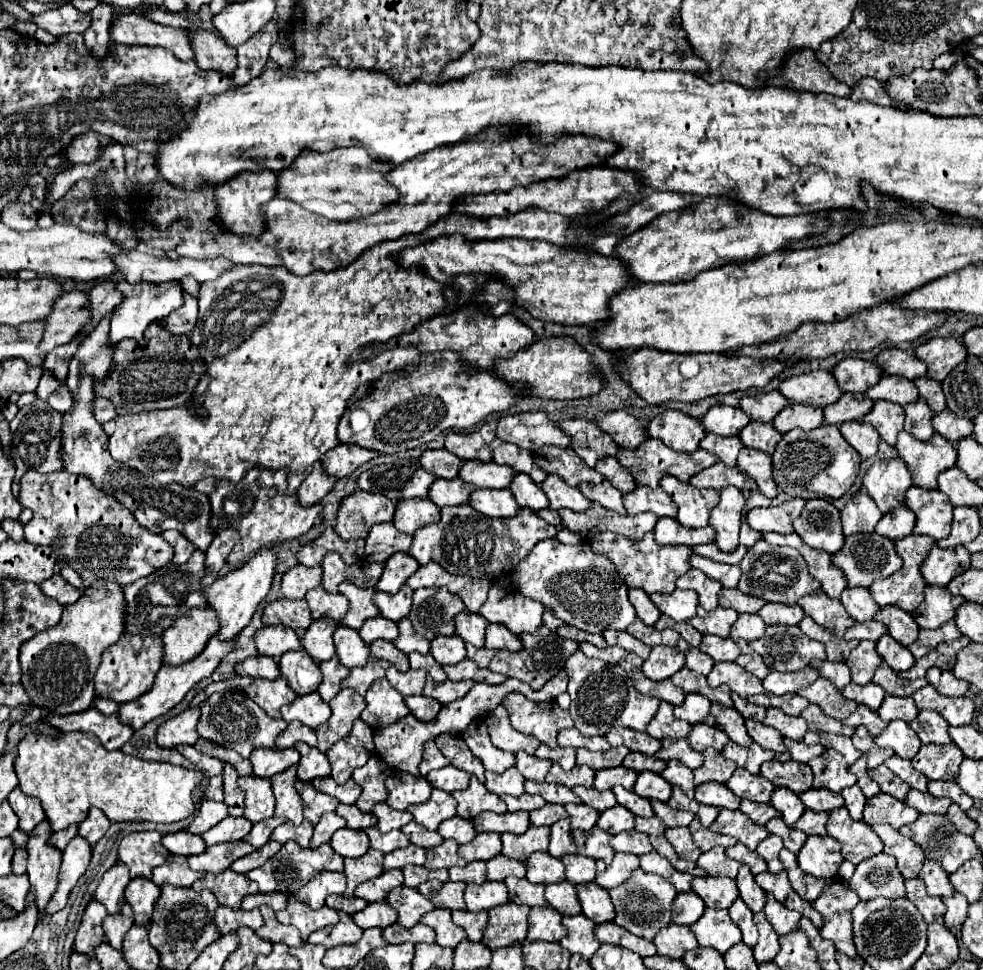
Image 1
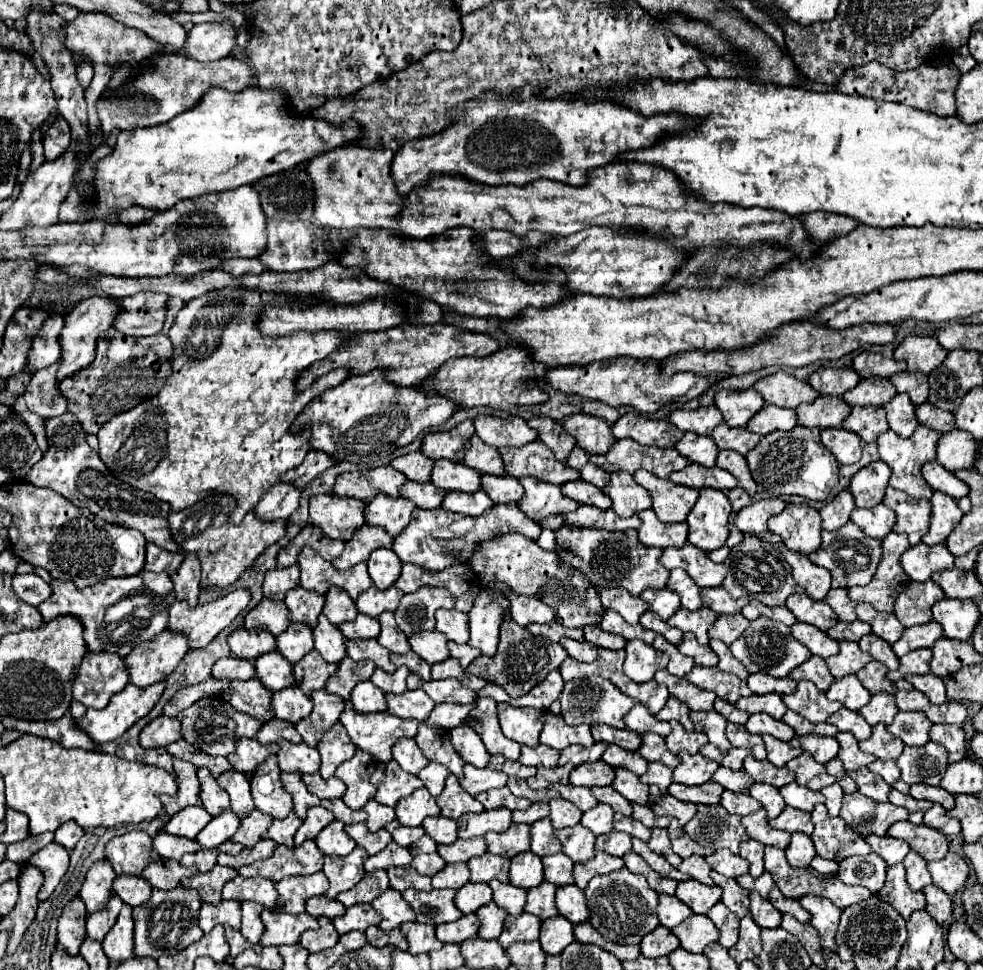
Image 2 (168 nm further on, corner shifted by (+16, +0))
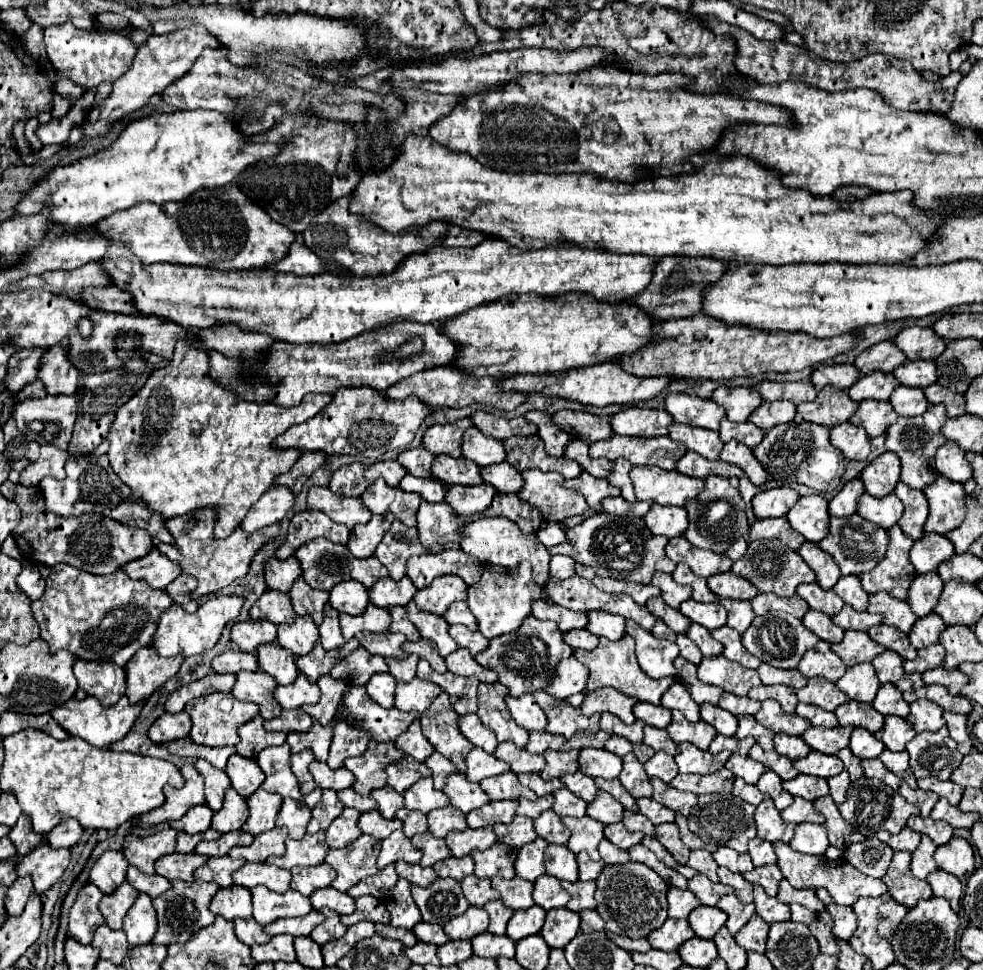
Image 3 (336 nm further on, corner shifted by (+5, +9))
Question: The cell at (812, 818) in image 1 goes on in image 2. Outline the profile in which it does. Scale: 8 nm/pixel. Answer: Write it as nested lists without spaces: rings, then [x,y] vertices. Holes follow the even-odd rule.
[[[786,806],[778,818],[770,820],[770,824],[776,830],[786,830],[786,832],[806,832],[806,834],[812,834],[812,830],[814,830],[814,824],[810,822],[810,814],[802,812],[802,810],[796,810],[792,806]]]

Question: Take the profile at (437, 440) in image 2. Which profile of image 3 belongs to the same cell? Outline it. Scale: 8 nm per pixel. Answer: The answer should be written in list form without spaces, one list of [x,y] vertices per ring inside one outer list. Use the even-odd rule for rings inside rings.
[[[459,419],[457,423],[431,425],[423,435],[423,447],[433,455],[451,455],[461,457],[461,437],[467,427],[471,427],[471,419]]]

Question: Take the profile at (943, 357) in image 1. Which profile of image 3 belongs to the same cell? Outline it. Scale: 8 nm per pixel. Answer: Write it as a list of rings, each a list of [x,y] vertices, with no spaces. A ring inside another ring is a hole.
[[[909,327],[895,337],[895,345],[907,355],[907,359],[937,359],[945,349],[947,341],[933,333],[931,327]]]

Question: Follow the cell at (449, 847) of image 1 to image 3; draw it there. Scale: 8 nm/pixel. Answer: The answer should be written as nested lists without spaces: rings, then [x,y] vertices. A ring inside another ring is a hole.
[[[431,831],[425,833],[417,833],[413,839],[413,845],[419,847],[423,851],[423,859],[419,861],[419,865],[423,867],[431,867],[433,863],[451,857],[451,849],[447,847],[445,839],[437,839]]]

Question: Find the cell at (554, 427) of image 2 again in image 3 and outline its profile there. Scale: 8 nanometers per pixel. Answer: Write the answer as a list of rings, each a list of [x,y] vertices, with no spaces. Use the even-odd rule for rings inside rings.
[[[527,411],[525,419],[539,427],[539,437],[543,439],[547,453],[561,457],[565,451],[565,445],[571,441],[571,435],[567,431],[563,431],[561,427],[557,427],[553,423],[551,415],[547,415],[543,411]]]

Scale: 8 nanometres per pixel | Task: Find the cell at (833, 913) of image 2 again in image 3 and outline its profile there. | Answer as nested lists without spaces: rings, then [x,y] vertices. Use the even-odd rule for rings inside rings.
[[[817,889],[817,897],[825,903],[825,909],[831,913],[831,917],[835,919],[835,925],[833,925],[833,935],[837,939],[845,939],[849,941],[849,937],[853,935],[855,927],[857,927],[857,919],[855,919],[855,913],[851,907],[845,907],[845,905],[837,905],[831,895],[827,893],[827,889]]]

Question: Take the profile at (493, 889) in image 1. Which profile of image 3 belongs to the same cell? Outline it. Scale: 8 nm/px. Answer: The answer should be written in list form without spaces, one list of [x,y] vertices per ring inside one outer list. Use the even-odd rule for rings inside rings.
[[[471,875],[471,877],[465,877],[461,885],[463,885],[465,899],[471,905],[479,905],[481,907],[481,905],[485,905],[491,899],[499,899],[499,891],[491,887],[491,879],[481,879],[477,875]]]

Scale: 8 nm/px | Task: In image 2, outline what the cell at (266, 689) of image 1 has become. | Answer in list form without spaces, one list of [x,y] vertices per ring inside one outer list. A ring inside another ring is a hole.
[[[258,678],[252,680],[232,680],[228,690],[224,690],[224,700],[236,708],[238,712],[250,714],[252,718],[258,718],[260,722],[268,722],[274,718],[274,712],[270,708],[272,692],[260,684]]]

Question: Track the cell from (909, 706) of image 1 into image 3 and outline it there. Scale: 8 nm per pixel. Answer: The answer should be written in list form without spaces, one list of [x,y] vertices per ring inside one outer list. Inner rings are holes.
[[[885,683],[881,685],[875,701],[873,701],[873,707],[881,713],[881,715],[897,715],[897,717],[907,717],[909,713],[909,703],[903,701],[901,697],[901,691],[891,685],[891,683]]]

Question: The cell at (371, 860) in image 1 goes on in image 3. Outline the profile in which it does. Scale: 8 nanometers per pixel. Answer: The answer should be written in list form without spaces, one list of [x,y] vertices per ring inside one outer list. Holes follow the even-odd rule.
[[[361,835],[357,841],[353,841],[353,845],[343,849],[331,849],[325,859],[337,871],[337,879],[331,885],[337,891],[347,891],[361,879],[375,875],[379,871],[375,865],[379,849],[381,841],[371,835]]]

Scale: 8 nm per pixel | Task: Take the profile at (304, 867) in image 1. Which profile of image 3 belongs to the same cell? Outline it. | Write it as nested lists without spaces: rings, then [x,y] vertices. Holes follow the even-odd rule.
[[[319,831],[315,835],[305,835],[301,841],[287,839],[287,853],[281,857],[269,857],[267,865],[277,865],[283,869],[291,867],[315,867],[325,863],[329,845],[325,843],[325,831]]]

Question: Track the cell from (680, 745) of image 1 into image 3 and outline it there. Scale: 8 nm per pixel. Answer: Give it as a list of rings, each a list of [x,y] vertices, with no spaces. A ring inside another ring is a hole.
[[[645,725],[645,739],[643,739],[643,743],[653,747],[655,751],[665,751],[669,755],[677,755],[679,753],[677,743],[669,737],[669,733],[665,729],[657,729],[657,727],[651,727],[651,725]]]

